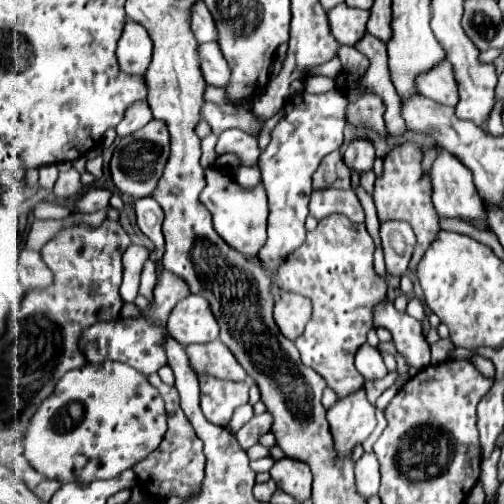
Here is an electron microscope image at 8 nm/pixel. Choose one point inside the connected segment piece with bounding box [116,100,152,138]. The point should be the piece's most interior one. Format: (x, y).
(138, 114)

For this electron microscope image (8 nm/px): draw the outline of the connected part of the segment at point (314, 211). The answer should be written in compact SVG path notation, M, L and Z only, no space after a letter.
M316 190L312 192L309 214L320 221L338 213L344 214L352 222L364 222L364 210L354 190Z

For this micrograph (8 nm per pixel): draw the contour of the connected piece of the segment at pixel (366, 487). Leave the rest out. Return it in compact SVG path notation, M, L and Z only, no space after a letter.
M364 452L362 458L354 462L354 474L356 474L358 492L362 496L368 498L372 494L378 494L380 472L378 472L378 460L374 452Z

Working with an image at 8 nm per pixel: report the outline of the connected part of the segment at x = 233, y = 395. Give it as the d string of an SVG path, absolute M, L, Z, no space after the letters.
M200 378L200 407L204 416L216 424L226 428L234 410L248 402L248 382L228 382L218 378Z

